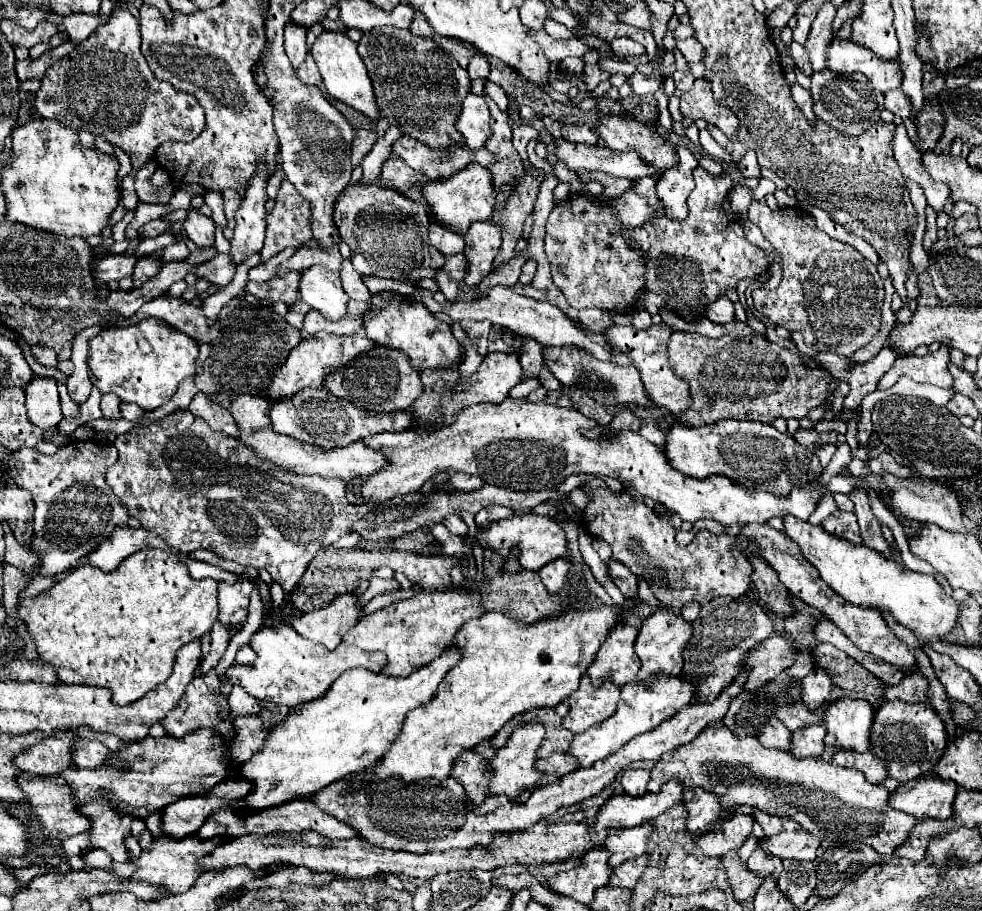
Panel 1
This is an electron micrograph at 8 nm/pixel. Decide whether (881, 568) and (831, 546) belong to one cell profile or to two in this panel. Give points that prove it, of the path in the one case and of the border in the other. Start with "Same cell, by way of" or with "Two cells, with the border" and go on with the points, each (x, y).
Same cell, by way of (864, 570)

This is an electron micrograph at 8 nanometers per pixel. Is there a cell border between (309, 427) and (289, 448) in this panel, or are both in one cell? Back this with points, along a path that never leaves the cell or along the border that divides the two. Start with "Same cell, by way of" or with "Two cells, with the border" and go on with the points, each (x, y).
Two cells, with the border (270, 426), (275, 430), (275, 433), (294, 437), (299, 441), (311, 442), (313, 445), (320, 445), (325, 449), (336, 449), (336, 446), (344, 446)

